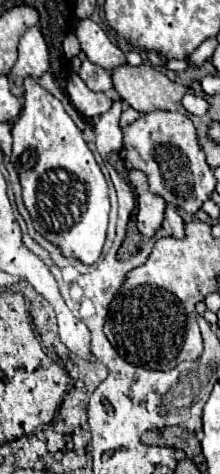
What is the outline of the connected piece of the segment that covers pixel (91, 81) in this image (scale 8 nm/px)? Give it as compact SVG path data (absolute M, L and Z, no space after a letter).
M87 59L81 63L79 77L83 79L83 83L85 83L91 91L109 91L109 89L113 87L111 75L109 75L105 69L93 65L93 63L87 61Z

